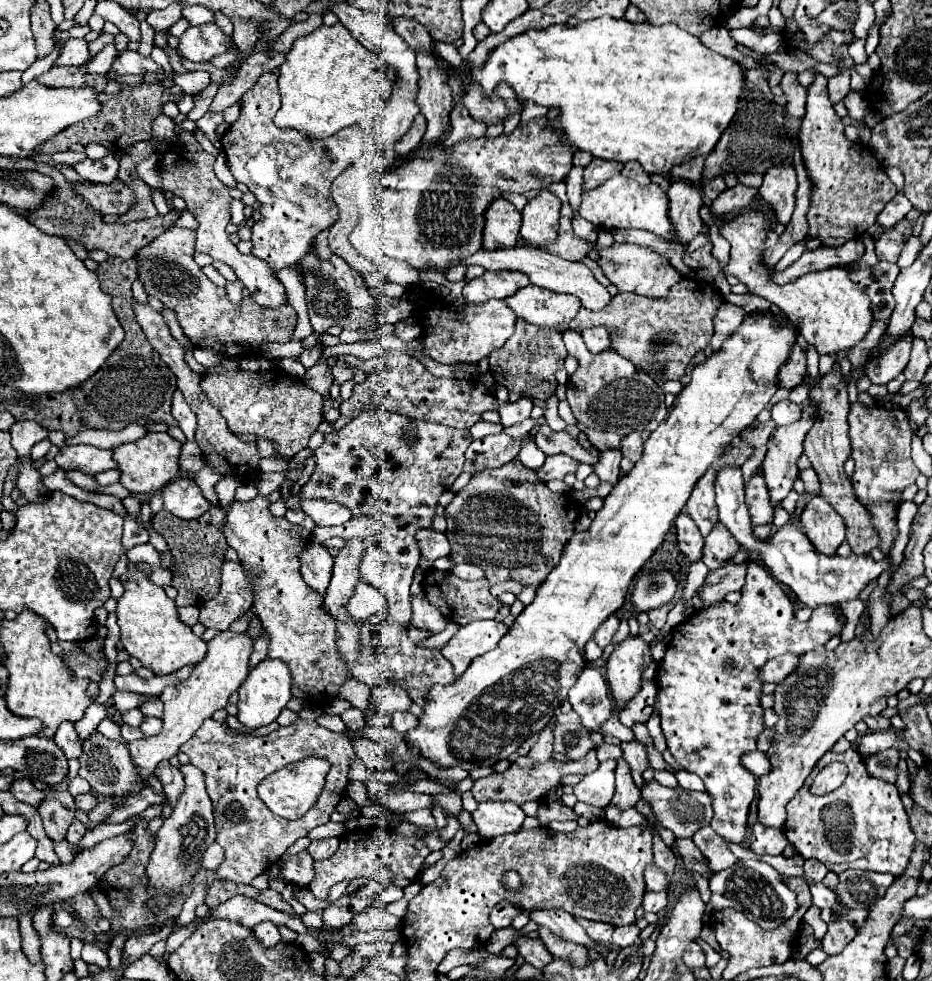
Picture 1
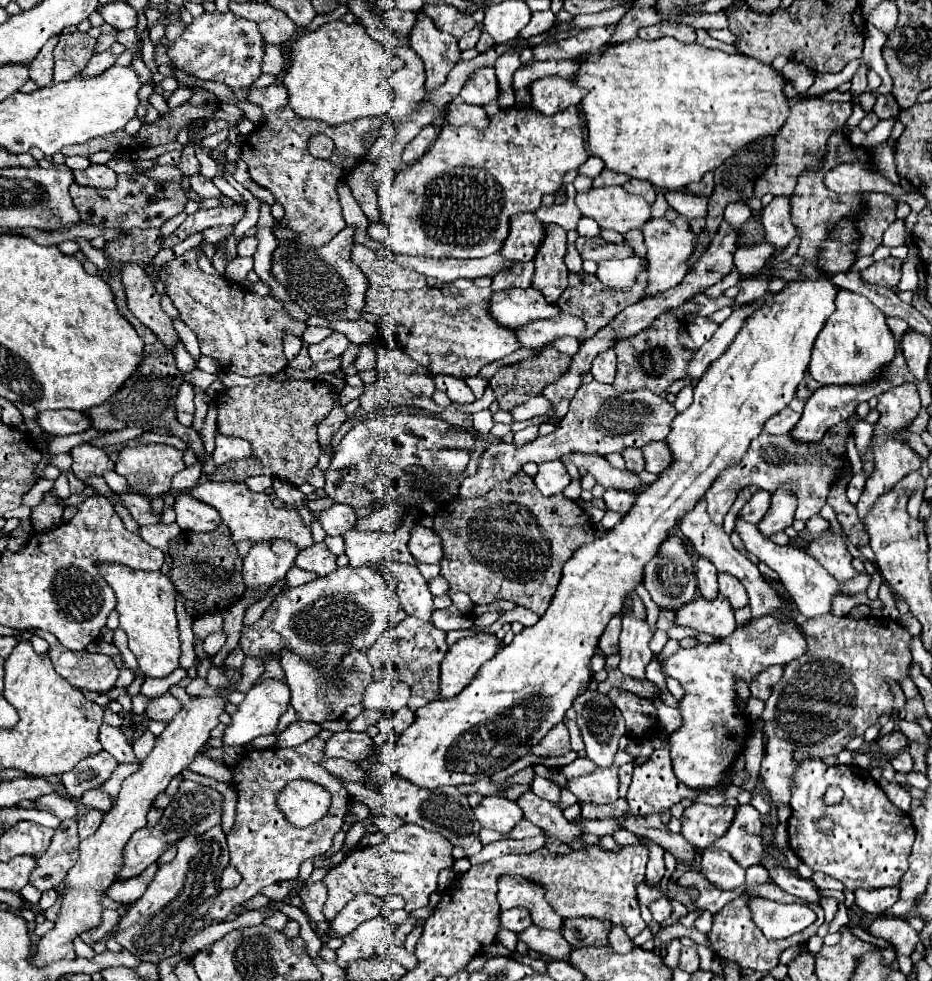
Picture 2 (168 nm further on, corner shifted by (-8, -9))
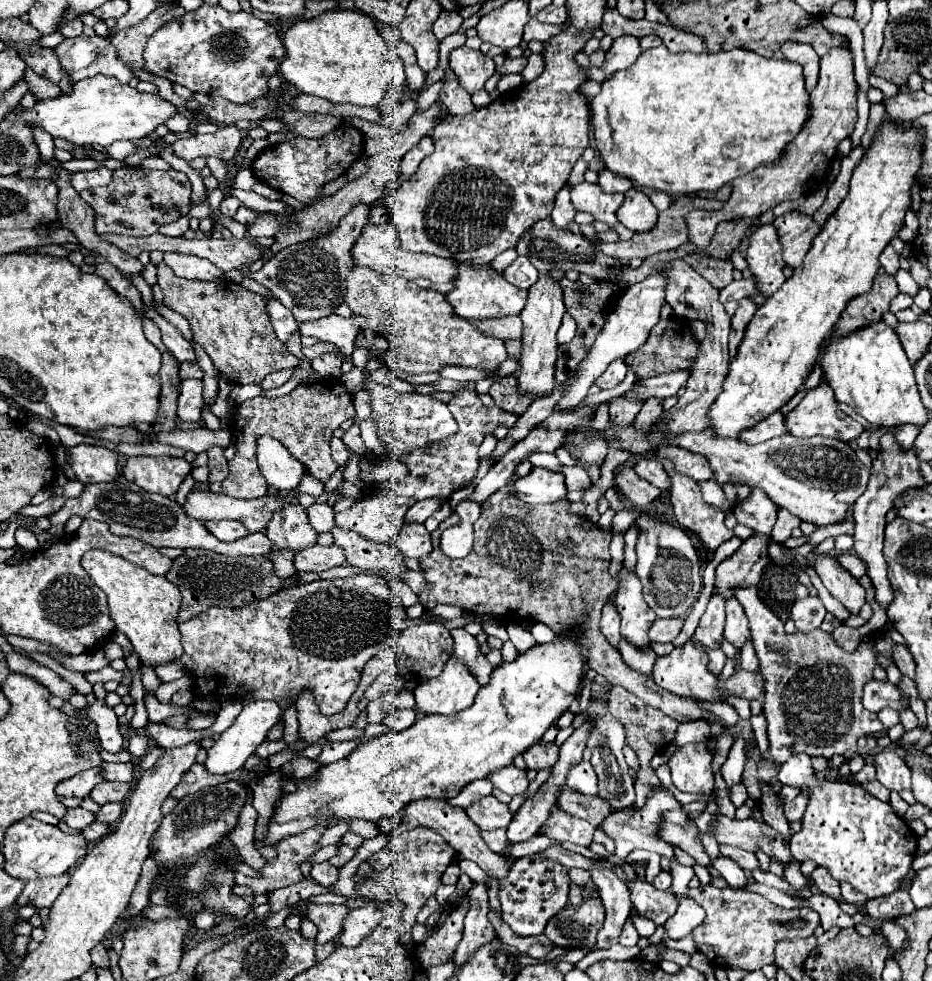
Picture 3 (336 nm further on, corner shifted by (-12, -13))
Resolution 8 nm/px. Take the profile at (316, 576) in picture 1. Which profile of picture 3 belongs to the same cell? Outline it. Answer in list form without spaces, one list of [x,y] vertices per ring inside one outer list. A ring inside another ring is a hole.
[[[337,544],[331,546],[309,546],[295,554],[295,568],[305,572],[323,572],[335,566],[341,566],[345,560],[343,550]]]

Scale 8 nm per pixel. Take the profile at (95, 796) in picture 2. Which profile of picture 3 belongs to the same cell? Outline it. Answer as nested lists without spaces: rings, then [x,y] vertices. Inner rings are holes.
[[[101,782],[93,788],[91,800],[97,802],[99,806],[107,802],[123,802],[127,798],[127,792],[131,790],[131,784],[121,784],[121,782]]]

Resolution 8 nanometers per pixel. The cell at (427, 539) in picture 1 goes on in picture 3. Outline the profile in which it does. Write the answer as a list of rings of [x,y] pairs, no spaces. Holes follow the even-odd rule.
[[[413,523],[401,528],[401,534],[397,536],[395,547],[401,550],[407,558],[423,558],[433,550],[431,546],[431,534],[424,524]]]

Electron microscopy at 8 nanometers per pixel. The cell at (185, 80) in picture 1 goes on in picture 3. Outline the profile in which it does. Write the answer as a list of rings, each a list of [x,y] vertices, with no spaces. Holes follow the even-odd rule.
[[[175,114],[175,116],[171,116],[167,122],[165,122],[165,126],[169,128],[169,130],[173,130],[173,132],[187,132],[189,130],[189,120],[183,116],[183,114]]]

